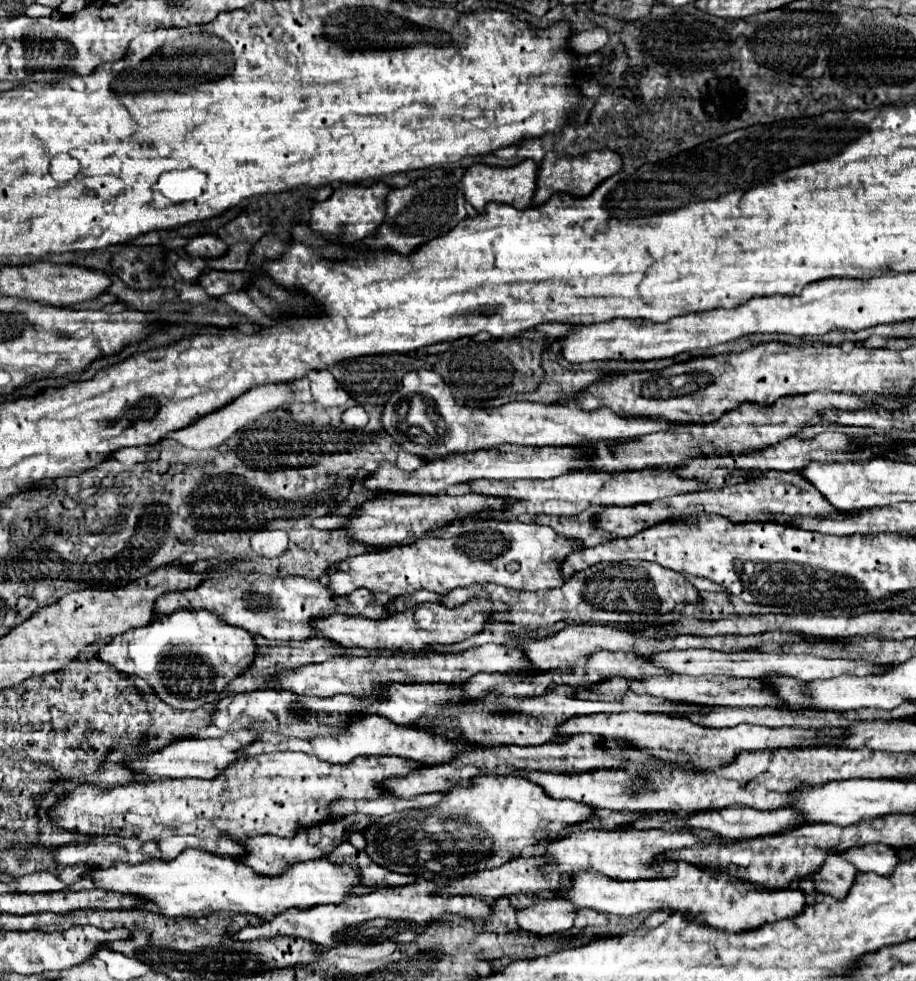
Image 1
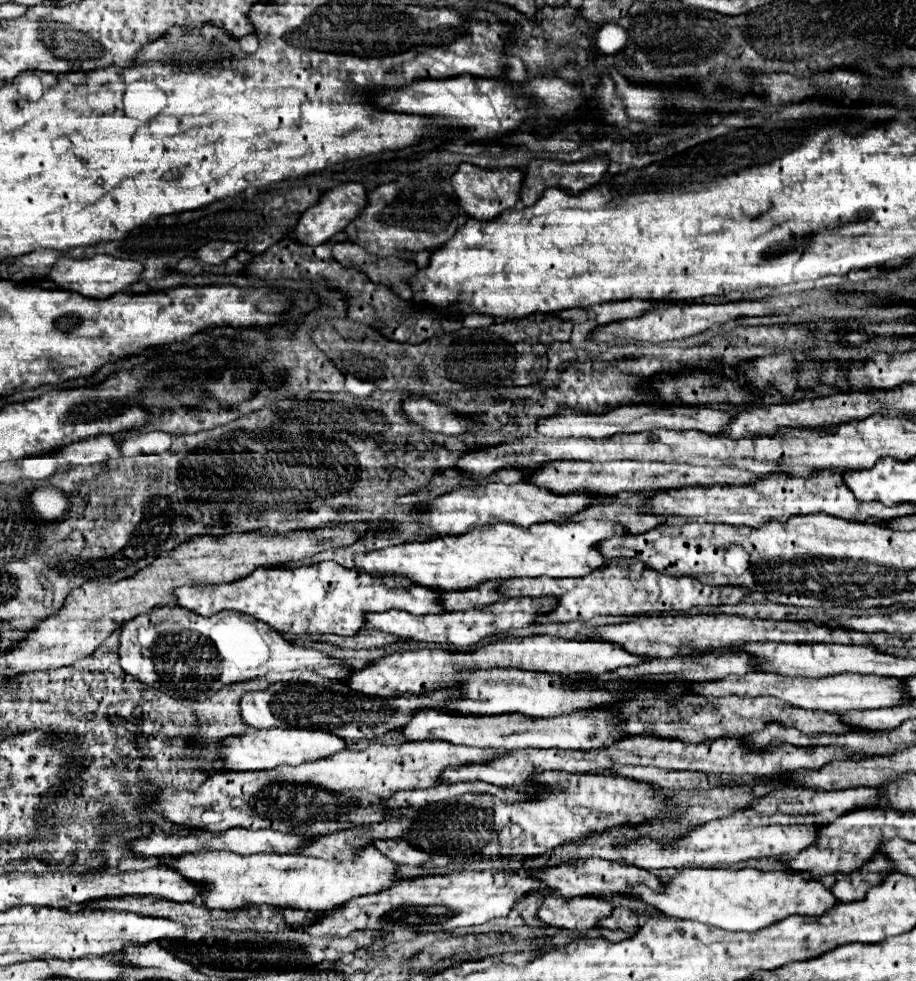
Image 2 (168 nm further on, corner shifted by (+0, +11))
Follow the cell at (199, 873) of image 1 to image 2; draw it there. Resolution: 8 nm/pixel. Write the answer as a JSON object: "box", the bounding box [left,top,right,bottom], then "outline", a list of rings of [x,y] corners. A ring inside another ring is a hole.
{"box":[166,846,398,912],"outline":[[[374,846],[364,848],[356,860],[338,862],[338,860],[320,860],[320,858],[308,858],[302,854],[252,854],[242,856],[234,852],[198,852],[198,854],[186,854],[180,858],[172,858],[166,862],[170,868],[178,870],[182,876],[200,882],[204,886],[202,890],[202,902],[208,908],[222,908],[222,910],[238,910],[254,904],[270,904],[278,908],[298,908],[298,910],[314,910],[314,912],[328,912],[334,908],[344,906],[350,898],[366,896],[366,894],[378,894],[398,882],[398,864],[386,858],[382,852],[378,852]]]}

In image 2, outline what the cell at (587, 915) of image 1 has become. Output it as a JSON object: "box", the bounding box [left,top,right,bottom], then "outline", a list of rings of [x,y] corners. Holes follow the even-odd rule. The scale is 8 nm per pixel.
{"box":[600,908,640,934],"outline":[[[616,908],[610,918],[604,918],[600,922],[600,926],[608,928],[608,930],[622,930],[622,932],[628,932],[628,934],[636,934],[638,928],[640,928],[638,914],[632,912],[630,908]]]}

